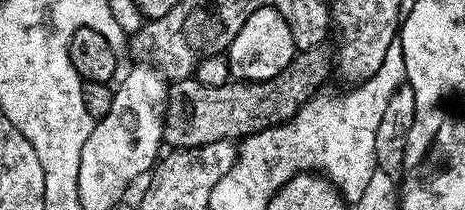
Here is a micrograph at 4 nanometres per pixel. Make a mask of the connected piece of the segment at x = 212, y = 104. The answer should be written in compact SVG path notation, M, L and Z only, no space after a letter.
M325 45L314 47L312 50L299 50L288 68L281 70L272 80L263 82L243 82L241 80L227 80L222 86L209 86L191 76L179 82L170 82L164 103L162 115L162 141L167 147L179 150L180 148L196 148L200 144L212 144L216 140L241 139L248 134L255 134L273 126L279 126L294 118L296 112L305 106L311 98L319 93L318 90L326 82L330 74L330 54Z

